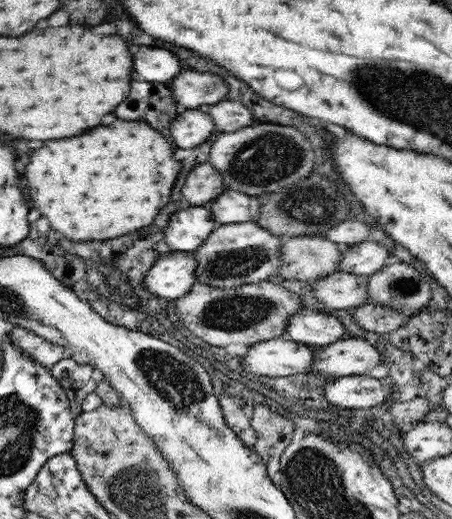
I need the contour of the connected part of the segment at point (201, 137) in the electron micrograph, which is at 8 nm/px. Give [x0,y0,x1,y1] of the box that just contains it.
[170,109,217,149]

